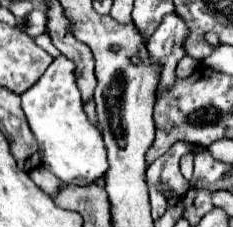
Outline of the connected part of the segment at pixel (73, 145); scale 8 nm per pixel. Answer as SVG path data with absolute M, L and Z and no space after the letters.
M65 56L55 58L45 74L21 96L21 102L29 128L39 142L39 154L47 170L51 170L65 184L77 186L95 184L105 176L105 172L109 170L107 148L101 128L95 126L83 110L81 92L75 84L73 60Z

